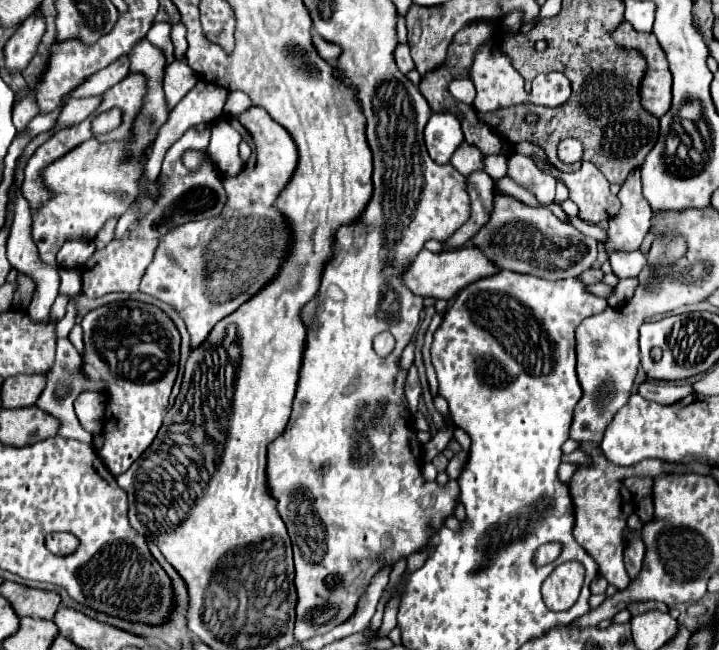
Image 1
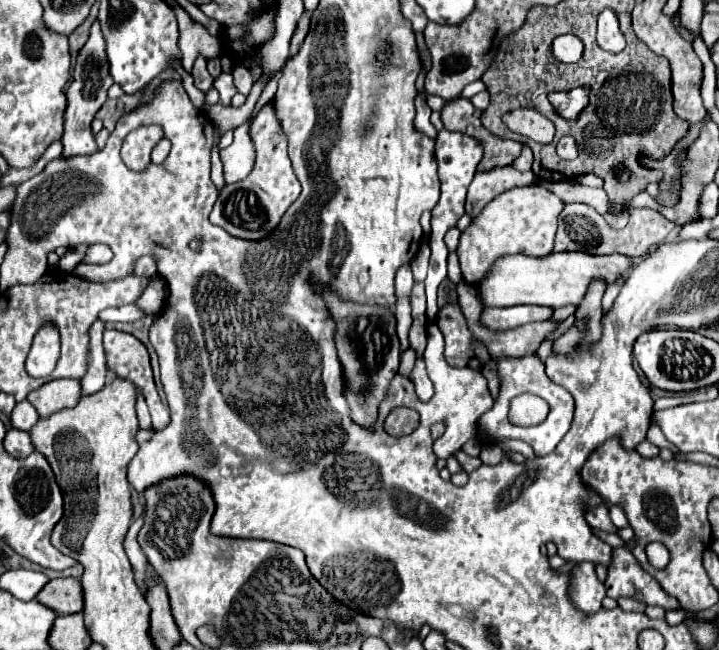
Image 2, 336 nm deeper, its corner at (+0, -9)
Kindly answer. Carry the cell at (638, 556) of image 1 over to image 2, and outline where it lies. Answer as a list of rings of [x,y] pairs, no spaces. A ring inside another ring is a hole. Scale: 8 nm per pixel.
[[[599,505],[599,507],[595,507],[595,509],[589,509],[587,521],[589,521],[589,525],[593,525],[595,529],[601,529],[601,531],[607,531],[607,533],[617,533],[617,531],[619,531],[619,529],[611,523],[609,507],[607,507],[607,505]]]

